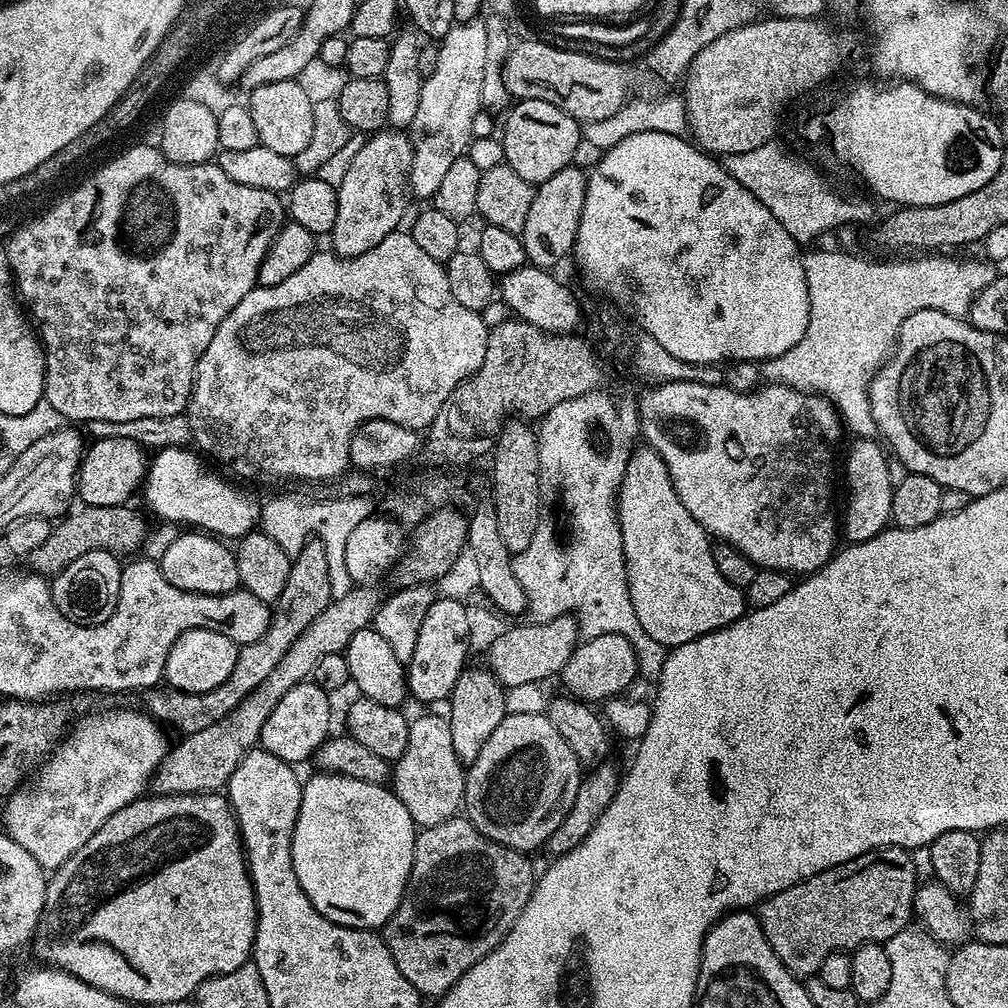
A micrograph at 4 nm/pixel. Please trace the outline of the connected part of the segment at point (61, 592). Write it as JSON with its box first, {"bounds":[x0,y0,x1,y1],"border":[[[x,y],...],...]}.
{"bounds":[50,550,122,624],"border":[[[90,550],[82,554],[78,562],[70,562],[70,566],[66,566],[66,570],[56,575],[50,584],[58,610],[62,610],[62,614],[66,614],[70,622],[79,624],[106,622],[106,618],[114,614],[114,606],[118,606],[118,590],[122,582],[121,567],[121,557],[115,552],[106,550]]]}

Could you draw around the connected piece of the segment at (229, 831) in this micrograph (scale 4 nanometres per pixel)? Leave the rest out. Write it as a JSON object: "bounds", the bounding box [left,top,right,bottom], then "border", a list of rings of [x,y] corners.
{"bounds":[38,792,256,1006],"border":[[[195,792],[181,796],[152,794],[122,806],[118,814],[102,822],[94,838],[90,838],[90,842],[86,842],[82,850],[78,850],[63,866],[51,873],[47,886],[38,929],[40,956],[44,959],[41,961],[59,971],[68,972],[98,990],[114,994],[129,1005],[167,1006],[170,1002],[188,1000],[195,997],[198,986],[202,986],[206,978],[230,974],[230,970],[238,970],[238,966],[249,963],[252,955],[256,937],[256,891],[252,889],[252,880],[248,877],[248,861],[244,859],[244,845],[240,843],[240,828],[236,825],[236,816],[228,805],[227,795],[220,792]]]}

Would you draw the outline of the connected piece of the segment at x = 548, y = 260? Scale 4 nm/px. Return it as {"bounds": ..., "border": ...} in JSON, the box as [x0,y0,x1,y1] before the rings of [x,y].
{"bounds":[518,166,588,270],"border":[[[569,166],[558,170],[558,174],[554,174],[554,178],[546,178],[546,182],[542,182],[536,188],[534,202],[530,202],[530,211],[526,213],[526,226],[518,233],[531,267],[552,270],[555,269],[555,264],[562,263],[566,258],[569,259],[578,234],[578,222],[582,218],[582,202],[586,202],[587,185],[588,177],[585,169]]]}

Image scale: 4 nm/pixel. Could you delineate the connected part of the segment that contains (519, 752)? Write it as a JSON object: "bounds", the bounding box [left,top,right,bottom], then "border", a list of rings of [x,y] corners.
{"bounds":[462,712,581,854],"border":[[[544,712],[506,714],[482,745],[478,758],[467,765],[462,808],[467,820],[486,838],[532,854],[535,848],[547,845],[550,834],[570,814],[581,779],[579,758]]]}

